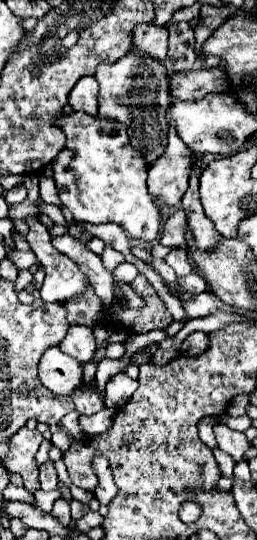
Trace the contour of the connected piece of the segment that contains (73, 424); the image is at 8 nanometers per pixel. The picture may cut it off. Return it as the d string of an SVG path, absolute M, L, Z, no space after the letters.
M75 410L71 411L61 419L59 426L50 426L49 430L55 433L60 431L62 427L65 427L74 439L82 439L84 441L85 434L79 425L79 417L80 415Z

